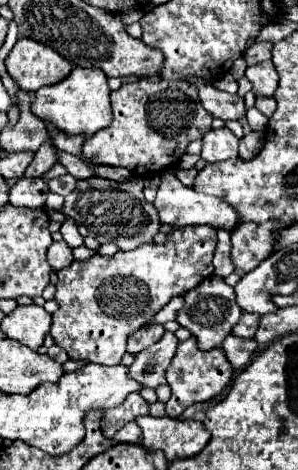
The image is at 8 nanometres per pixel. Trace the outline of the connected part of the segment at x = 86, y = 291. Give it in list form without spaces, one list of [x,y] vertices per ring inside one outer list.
[[[184,226],[184,228],[174,228],[170,234],[168,234],[168,242],[158,246],[158,244],[148,244],[148,246],[140,246],[132,252],[116,252],[114,256],[100,256],[100,254],[94,254],[92,258],[84,260],[84,262],[72,262],[68,268],[62,268],[58,270],[58,284],[56,284],[56,296],[54,300],[58,302],[58,310],[52,314],[52,328],[50,328],[50,336],[54,338],[54,342],[64,348],[70,356],[70,360],[74,362],[96,362],[96,364],[106,364],[106,366],[114,366],[114,364],[120,364],[124,352],[126,352],[126,338],[128,334],[132,334],[132,330],[148,324],[154,314],[164,306],[168,304],[168,300],[172,296],[178,296],[186,290],[192,290],[198,282],[202,282],[204,278],[212,276],[214,272],[214,266],[212,266],[212,256],[214,256],[214,246],[216,246],[216,230],[210,228],[210,226]]]

